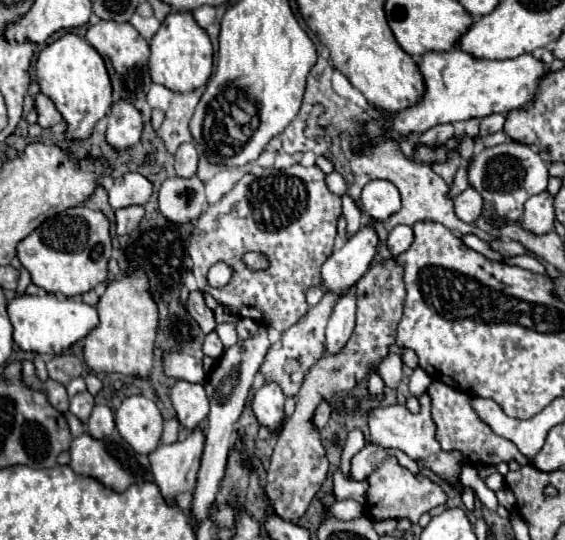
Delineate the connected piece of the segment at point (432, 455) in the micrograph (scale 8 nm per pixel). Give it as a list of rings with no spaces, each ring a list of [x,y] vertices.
[[[425,393],[419,398],[420,411],[416,415],[412,415],[404,405],[392,405],[392,407],[374,407],[366,413],[362,413],[360,409],[360,401],[354,395],[346,395],[342,401],[338,401],[336,405],[332,405],[332,411],[340,413],[340,415],[364,415],[370,427],[370,435],[372,435],[372,443],[376,445],[384,445],[384,447],[396,447],[402,449],[404,453],[408,453],[412,459],[426,459],[428,467],[438,473],[444,481],[454,481],[460,475],[460,461],[458,461],[458,453],[444,453],[440,451],[440,445],[434,439],[434,423],[430,419],[431,398]]]

